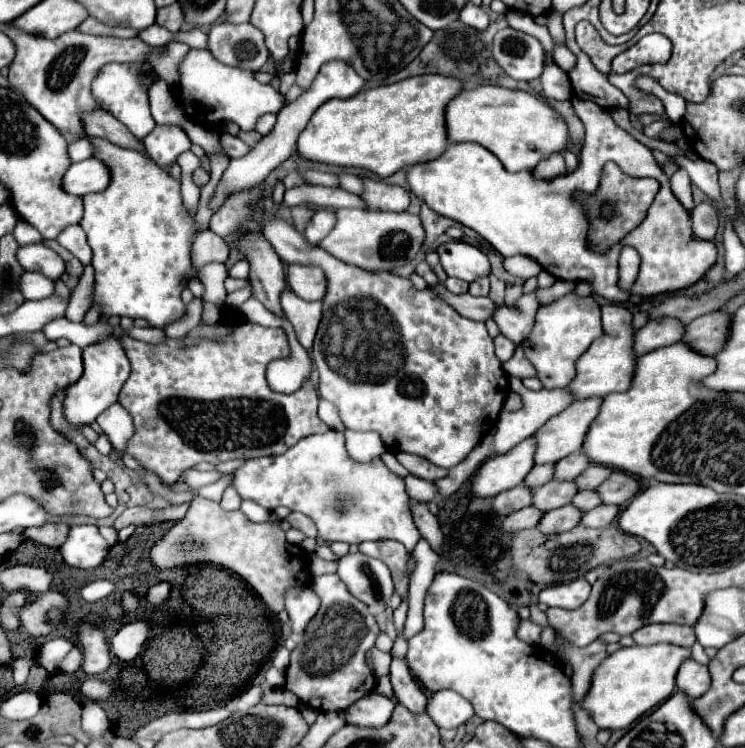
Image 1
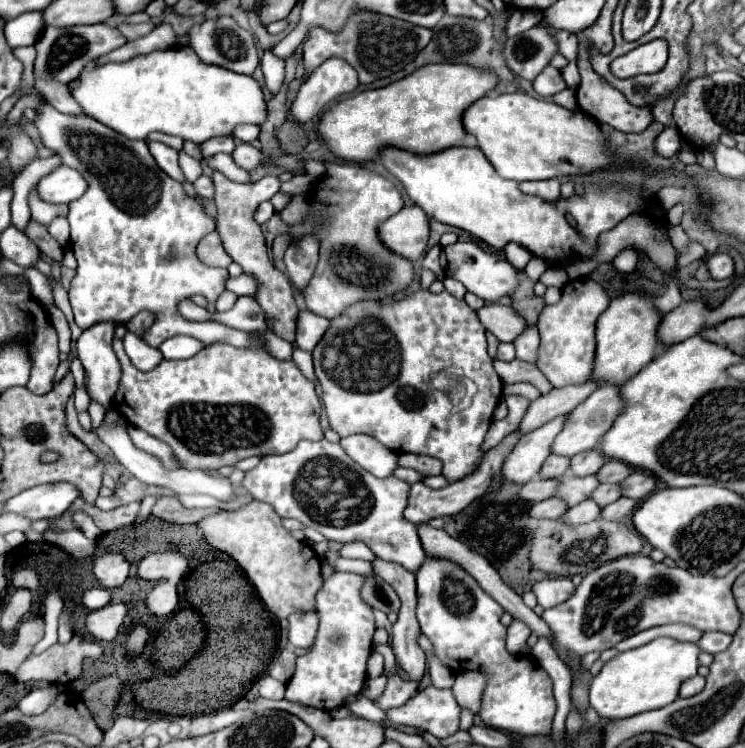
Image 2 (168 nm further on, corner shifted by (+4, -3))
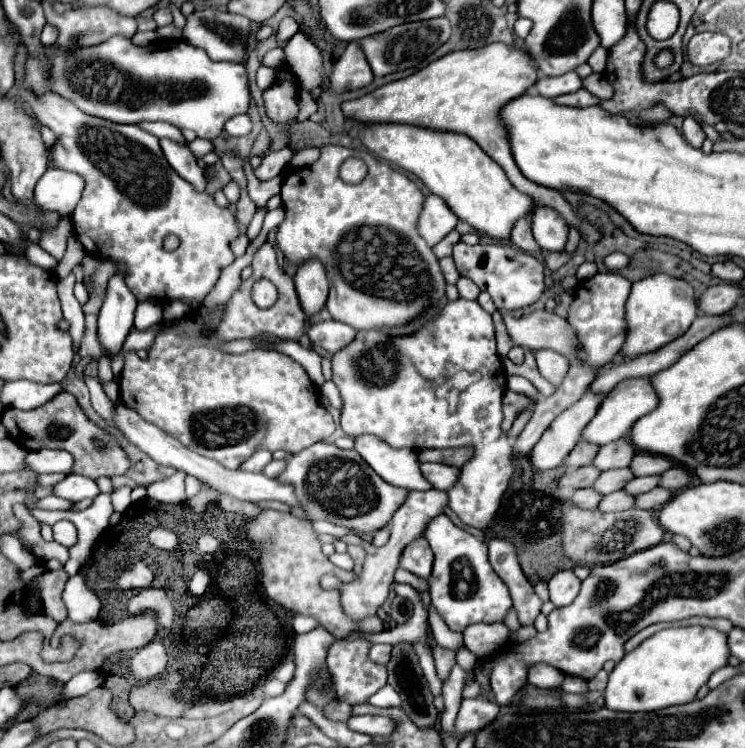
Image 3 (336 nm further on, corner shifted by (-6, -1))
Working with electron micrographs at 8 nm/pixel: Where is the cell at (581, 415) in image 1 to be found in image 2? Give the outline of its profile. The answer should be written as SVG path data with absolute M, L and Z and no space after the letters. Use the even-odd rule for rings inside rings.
M601 386L601 388L597 388L585 402L581 402L581 404L567 416L565 428L557 434L551 452L557 454L557 456L571 458L571 456L575 456L577 452L593 450L593 448L599 444L601 436L609 430L611 422L613 422L615 416L621 412L621 408L623 408L623 402L621 402L621 398L619 398L619 388L615 388L615 386Z

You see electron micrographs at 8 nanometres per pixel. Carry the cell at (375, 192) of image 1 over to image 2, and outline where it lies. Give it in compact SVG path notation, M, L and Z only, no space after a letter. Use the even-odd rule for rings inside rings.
M331 162L331 164L327 164L327 174L313 184L313 188L309 192L309 202L313 206L313 212L327 220L327 226L315 228L313 222L301 222L291 226L290 236L295 239L309 234L309 232L315 232L321 240L317 270L315 270L311 282L301 290L305 304L311 312L331 320L331 318L339 316L353 302L359 302L365 298L373 298L373 300L391 298L397 290L403 290L411 282L413 264L401 256L395 256L377 240L377 224L387 220L389 216L397 214L403 208L403 198L393 182L389 182L387 178L383 178L383 176L379 176L379 174L359 166L359 164L335 164L335 162Z

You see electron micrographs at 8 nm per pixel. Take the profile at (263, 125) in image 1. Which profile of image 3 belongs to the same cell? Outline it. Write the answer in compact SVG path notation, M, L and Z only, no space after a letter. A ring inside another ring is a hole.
M239 114L225 122L225 132L229 136L245 136L251 132L251 120L247 114Z

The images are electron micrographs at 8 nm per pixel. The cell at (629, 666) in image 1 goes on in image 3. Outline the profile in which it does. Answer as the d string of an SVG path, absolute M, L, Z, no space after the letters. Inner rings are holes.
M687 626L659 630L633 652L625 654L613 668L605 688L605 706L617 712L651 712L675 704L687 704L695 700L697 690L707 684L715 670L729 664L729 658L727 634L715 628Z

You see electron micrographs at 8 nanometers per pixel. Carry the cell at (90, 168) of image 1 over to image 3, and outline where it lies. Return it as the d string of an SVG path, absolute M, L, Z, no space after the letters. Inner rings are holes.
M49 168L37 182L33 190L33 200L37 208L43 212L55 212L59 216L71 216L81 192L85 188L85 180L69 170Z

